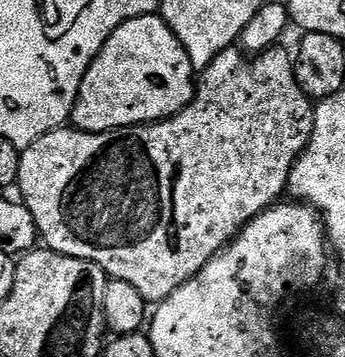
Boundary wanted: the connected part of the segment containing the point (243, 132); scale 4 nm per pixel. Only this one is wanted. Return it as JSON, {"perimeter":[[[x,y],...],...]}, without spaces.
{"perimeter":[[[236,45],[218,53],[218,57],[214,57],[212,64],[199,76],[196,96],[190,101],[190,105],[186,105],[186,109],[182,109],[170,119],[159,119],[157,123],[141,123],[138,127],[119,127],[116,131],[106,133],[78,131],[71,125],[65,125],[57,131],[38,137],[34,145],[23,148],[16,178],[18,188],[20,187],[19,198],[24,207],[30,209],[30,217],[34,217],[43,246],[66,257],[85,259],[98,265],[109,277],[134,285],[134,289],[138,289],[138,293],[142,293],[142,297],[152,305],[170,297],[174,289],[186,285],[186,281],[190,281],[190,277],[197,275],[222,248],[228,246],[247,223],[281,202],[288,189],[292,166],[308,148],[316,116],[314,103],[296,79],[293,56],[287,55],[282,48],[283,46],[277,45],[268,51],[259,52],[255,57],[249,57]]]}

